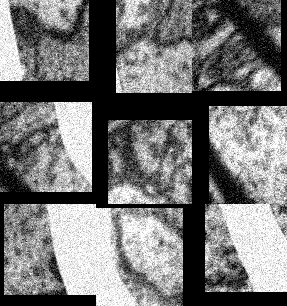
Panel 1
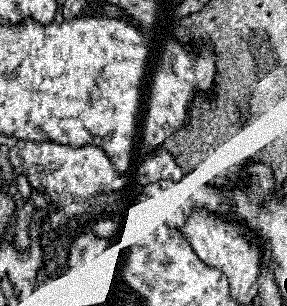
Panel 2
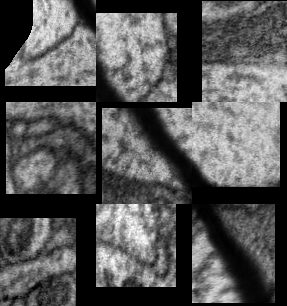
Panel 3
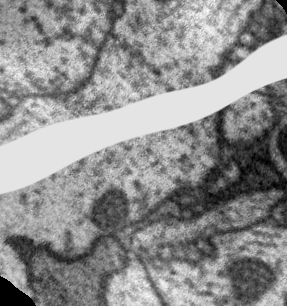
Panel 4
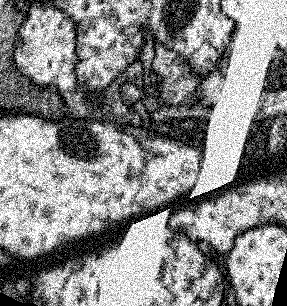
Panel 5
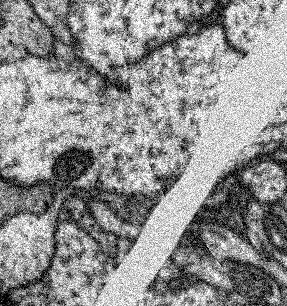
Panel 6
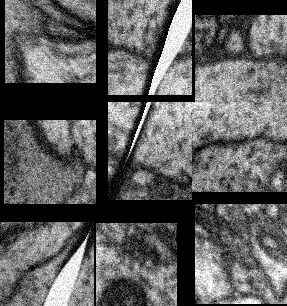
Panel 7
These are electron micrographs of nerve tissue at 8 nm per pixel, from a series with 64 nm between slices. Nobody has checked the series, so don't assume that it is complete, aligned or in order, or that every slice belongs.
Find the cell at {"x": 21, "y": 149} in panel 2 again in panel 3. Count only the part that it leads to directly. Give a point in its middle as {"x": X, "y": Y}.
{"x": 33, "y": 171}

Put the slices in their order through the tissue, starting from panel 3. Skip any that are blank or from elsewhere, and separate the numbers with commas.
3, 5, 6, 4, 1, 7, 2

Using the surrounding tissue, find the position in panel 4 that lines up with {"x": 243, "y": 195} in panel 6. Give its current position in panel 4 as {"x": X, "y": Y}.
{"x": 249, "y": 138}

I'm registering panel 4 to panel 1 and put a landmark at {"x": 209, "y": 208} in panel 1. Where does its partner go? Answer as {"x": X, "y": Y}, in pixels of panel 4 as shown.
{"x": 42, "y": 23}

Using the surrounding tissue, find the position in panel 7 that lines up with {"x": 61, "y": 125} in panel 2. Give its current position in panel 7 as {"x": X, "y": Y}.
{"x": 248, "y": 126}

